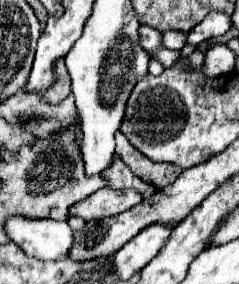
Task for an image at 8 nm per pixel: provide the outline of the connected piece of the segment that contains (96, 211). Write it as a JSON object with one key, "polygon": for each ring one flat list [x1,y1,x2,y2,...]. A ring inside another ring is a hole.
{"polygon":[[102,187,94,195,74,203,68,209,68,217,82,217,84,221,96,221,96,219,104,219,110,215,118,215,138,205,140,201,142,201,142,195,138,195,138,191,134,189,116,191,110,187]]}

